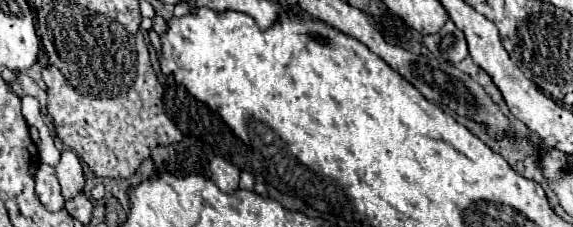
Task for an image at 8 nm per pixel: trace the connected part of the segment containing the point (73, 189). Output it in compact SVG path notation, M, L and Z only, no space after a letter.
M63 151L61 153L61 163L55 167L57 179L63 191L65 199L73 199L85 189L85 175L79 157L73 151Z

